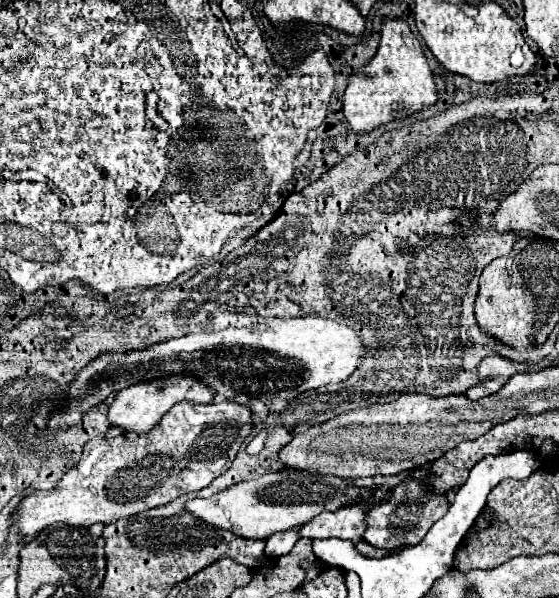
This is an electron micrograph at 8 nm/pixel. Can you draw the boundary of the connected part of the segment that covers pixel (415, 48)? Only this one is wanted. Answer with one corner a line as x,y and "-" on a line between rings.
387,18
383,22
381,42
375,58
349,78
349,86
343,96
343,114
347,122
355,134
369,134
393,120
415,116
439,100
441,96
419,40
409,30
405,20

